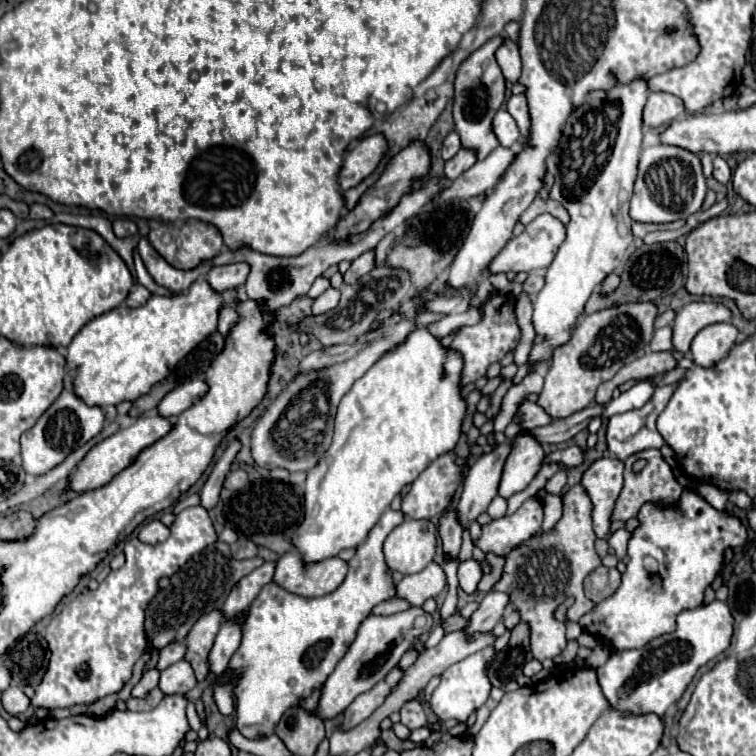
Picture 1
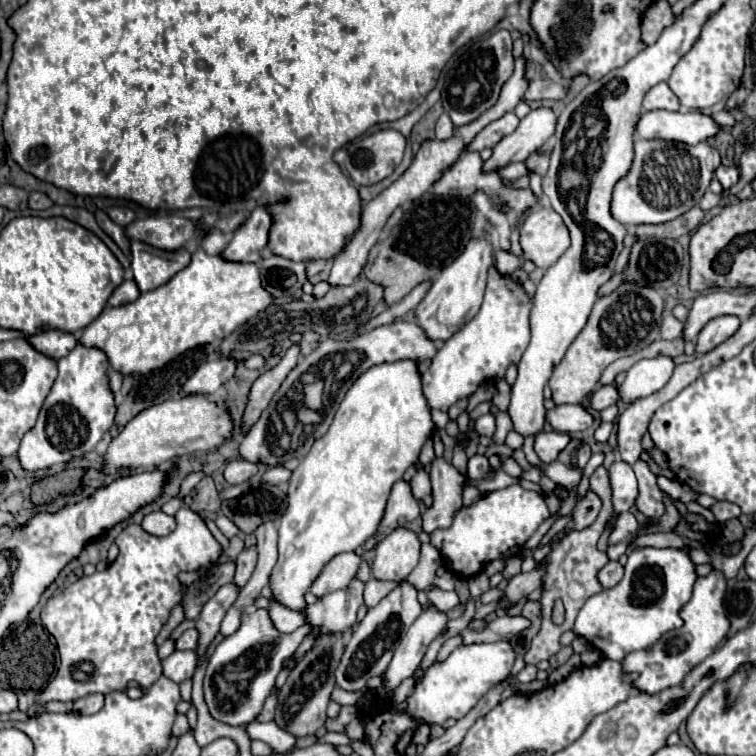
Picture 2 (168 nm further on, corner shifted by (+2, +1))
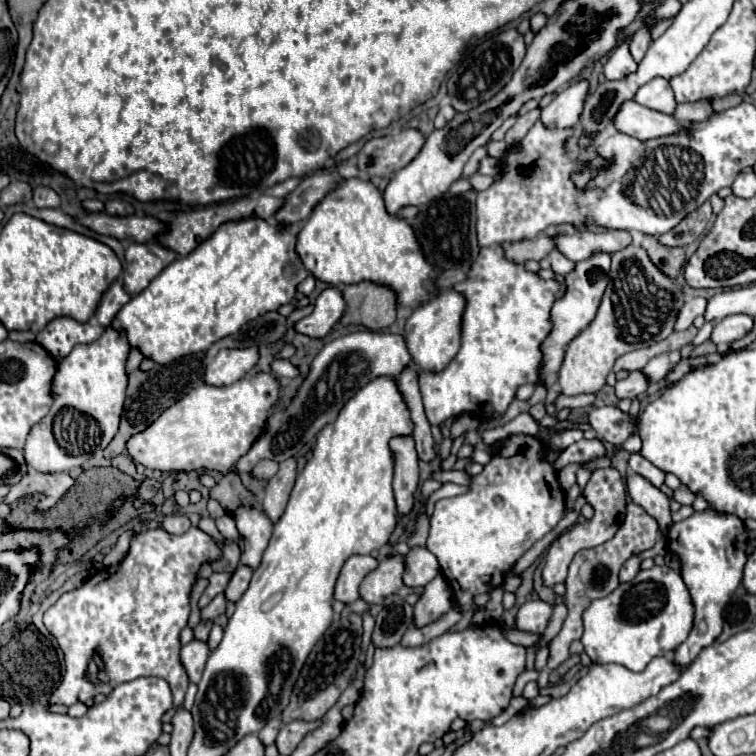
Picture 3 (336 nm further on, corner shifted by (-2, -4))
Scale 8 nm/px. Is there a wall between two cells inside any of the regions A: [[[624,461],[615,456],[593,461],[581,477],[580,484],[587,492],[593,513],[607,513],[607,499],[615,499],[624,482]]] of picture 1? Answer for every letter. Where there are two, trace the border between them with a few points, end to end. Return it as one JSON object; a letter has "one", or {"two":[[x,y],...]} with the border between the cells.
{"A":"one"}

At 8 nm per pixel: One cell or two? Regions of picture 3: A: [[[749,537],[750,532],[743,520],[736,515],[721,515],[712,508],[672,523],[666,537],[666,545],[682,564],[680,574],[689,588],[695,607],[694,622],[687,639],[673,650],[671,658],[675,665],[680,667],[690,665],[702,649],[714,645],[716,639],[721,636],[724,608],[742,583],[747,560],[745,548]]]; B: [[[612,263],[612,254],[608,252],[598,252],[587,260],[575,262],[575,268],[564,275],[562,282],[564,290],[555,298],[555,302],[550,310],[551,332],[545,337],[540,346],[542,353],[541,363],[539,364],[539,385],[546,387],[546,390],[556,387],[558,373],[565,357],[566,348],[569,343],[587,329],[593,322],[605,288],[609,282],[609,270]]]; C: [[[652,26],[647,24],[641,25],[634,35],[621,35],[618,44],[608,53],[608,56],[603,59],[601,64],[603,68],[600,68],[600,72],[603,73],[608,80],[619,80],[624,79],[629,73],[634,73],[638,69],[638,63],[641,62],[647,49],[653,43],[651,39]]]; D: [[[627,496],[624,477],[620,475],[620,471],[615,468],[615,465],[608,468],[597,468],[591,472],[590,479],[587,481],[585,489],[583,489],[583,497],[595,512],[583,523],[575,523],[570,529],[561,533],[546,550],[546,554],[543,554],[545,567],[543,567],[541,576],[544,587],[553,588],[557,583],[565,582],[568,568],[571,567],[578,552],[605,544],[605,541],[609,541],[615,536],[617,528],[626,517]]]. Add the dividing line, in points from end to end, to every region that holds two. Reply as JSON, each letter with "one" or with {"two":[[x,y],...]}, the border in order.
{"A":"one","B":"one","C":{"two":[[633,35],[629,44],[629,51],[636,65]]},"D":"one"}

